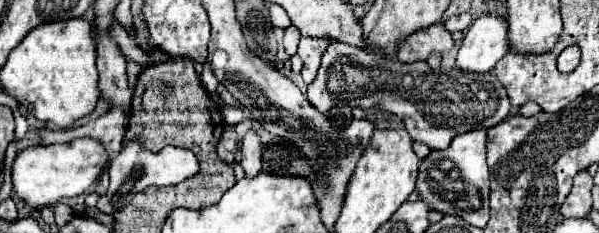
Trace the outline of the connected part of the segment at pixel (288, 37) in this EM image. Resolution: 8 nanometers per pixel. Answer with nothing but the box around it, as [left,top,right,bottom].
[284,27,300,55]

